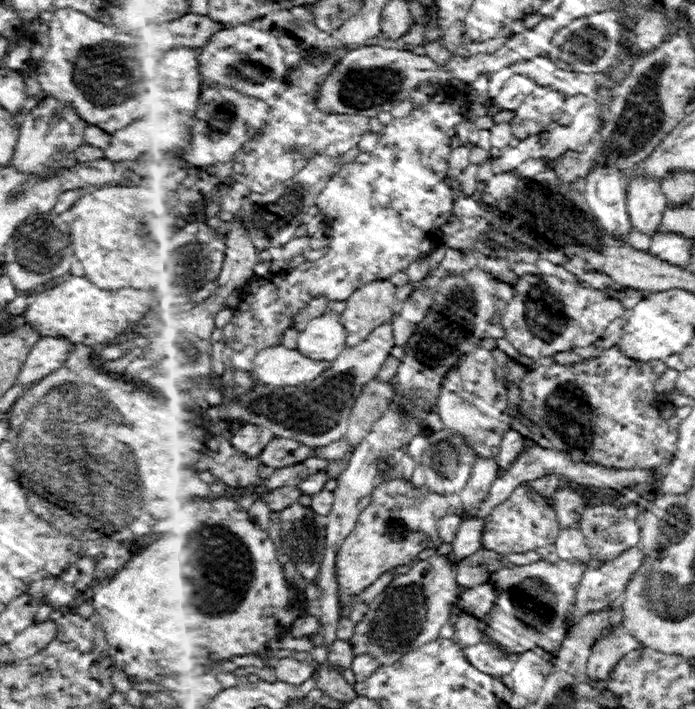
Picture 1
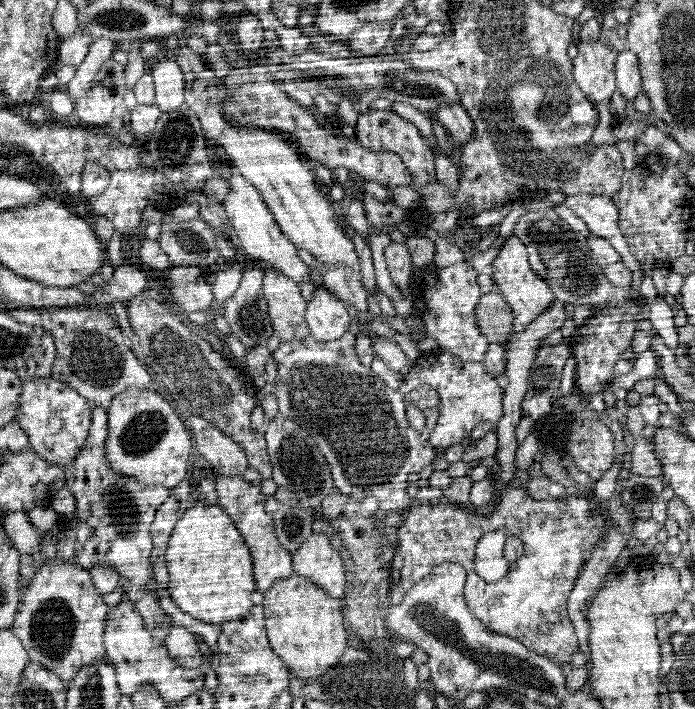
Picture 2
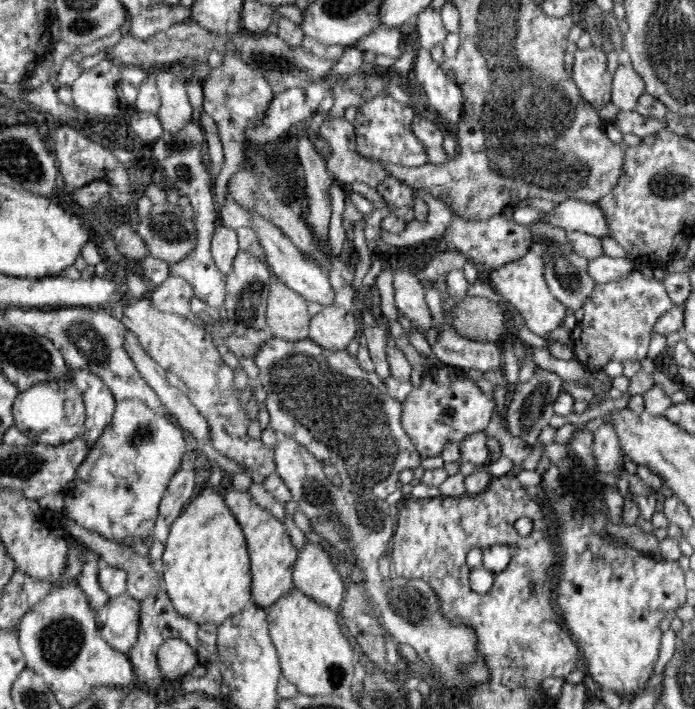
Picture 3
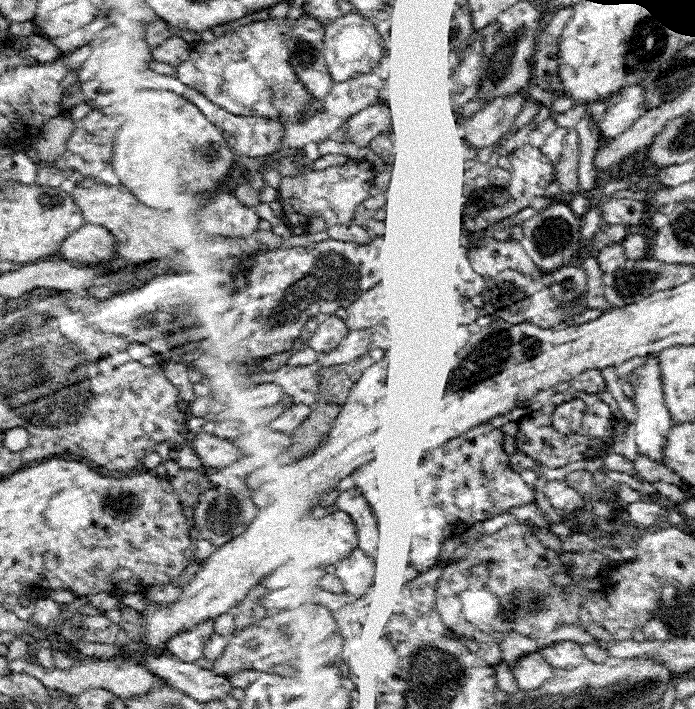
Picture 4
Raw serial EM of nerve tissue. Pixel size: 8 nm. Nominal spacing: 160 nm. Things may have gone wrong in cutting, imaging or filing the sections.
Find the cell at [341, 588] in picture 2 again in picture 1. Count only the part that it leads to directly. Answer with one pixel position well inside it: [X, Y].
[49, 355]

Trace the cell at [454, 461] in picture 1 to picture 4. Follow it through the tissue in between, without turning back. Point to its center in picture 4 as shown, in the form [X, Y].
[351, 502]

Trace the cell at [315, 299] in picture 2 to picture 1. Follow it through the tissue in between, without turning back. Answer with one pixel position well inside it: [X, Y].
[323, 340]

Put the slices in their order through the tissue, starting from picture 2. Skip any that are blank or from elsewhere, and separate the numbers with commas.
2, 3, 4, 1

